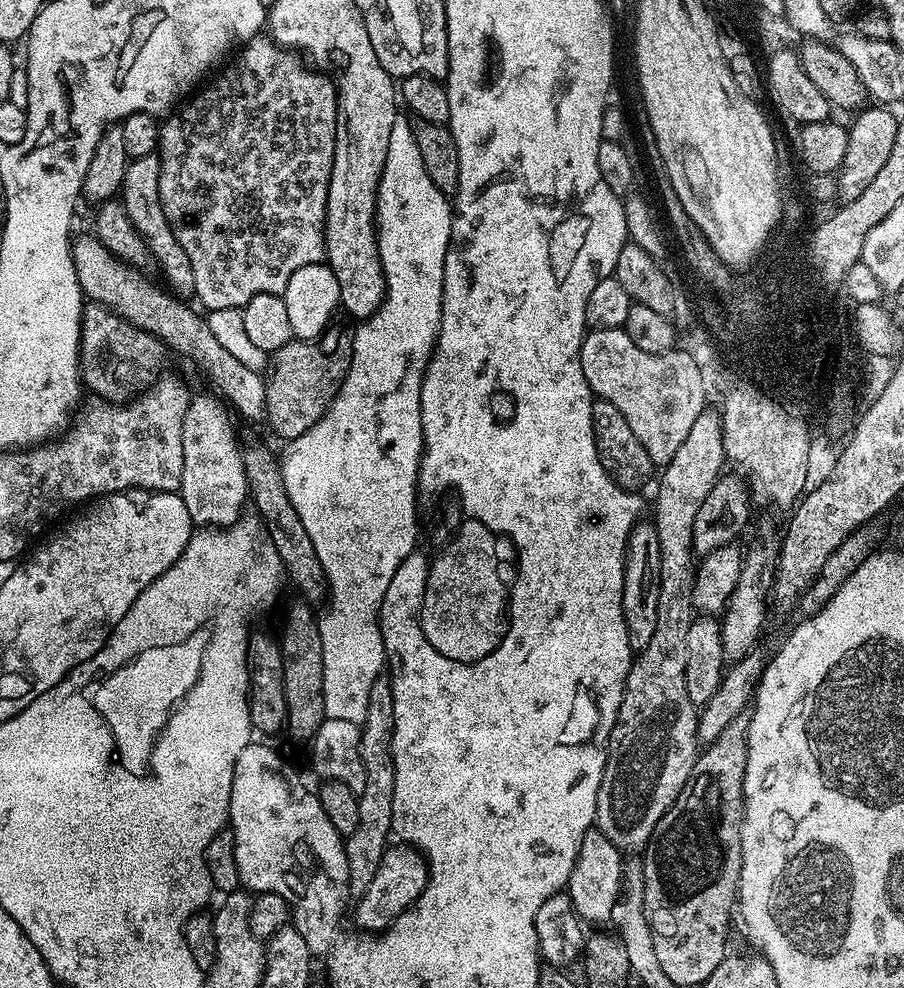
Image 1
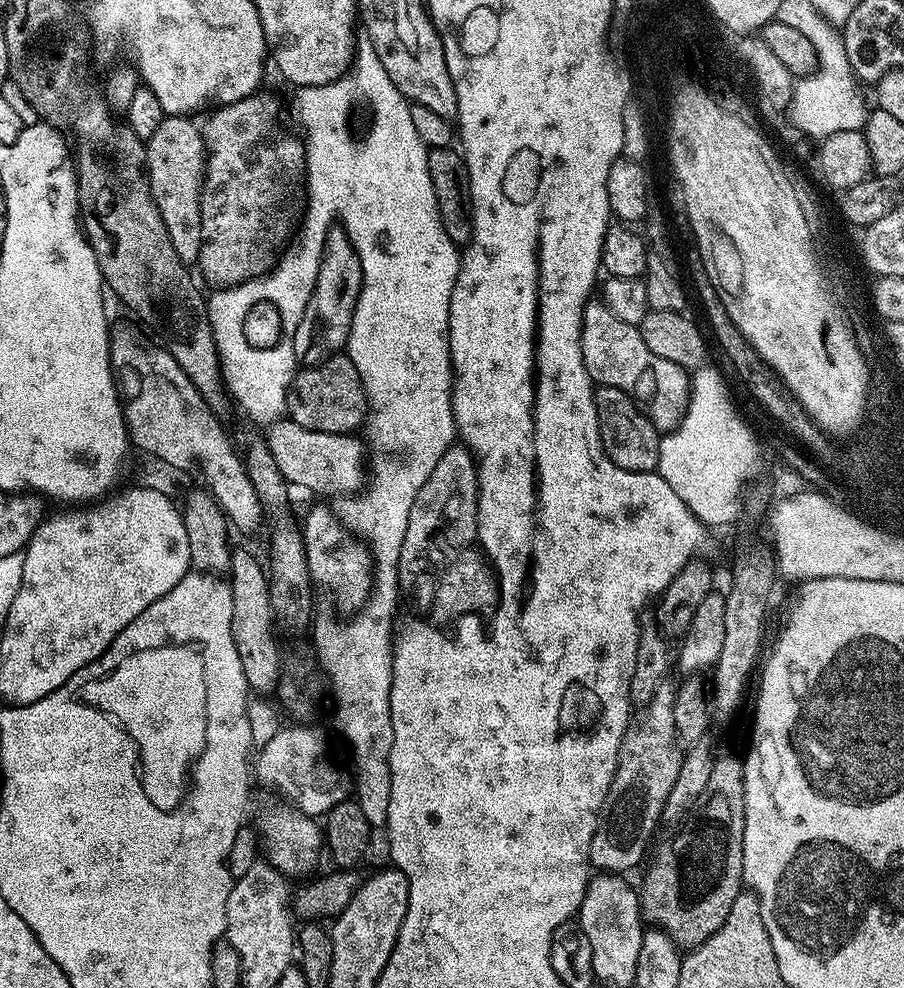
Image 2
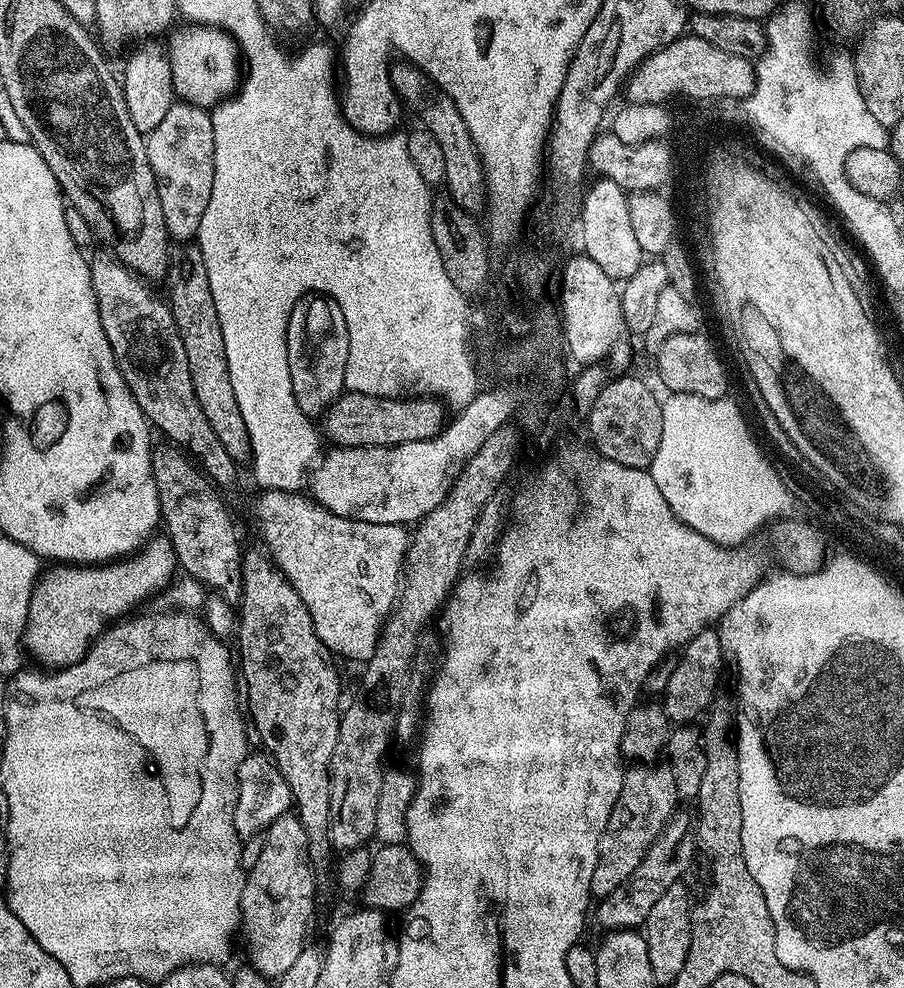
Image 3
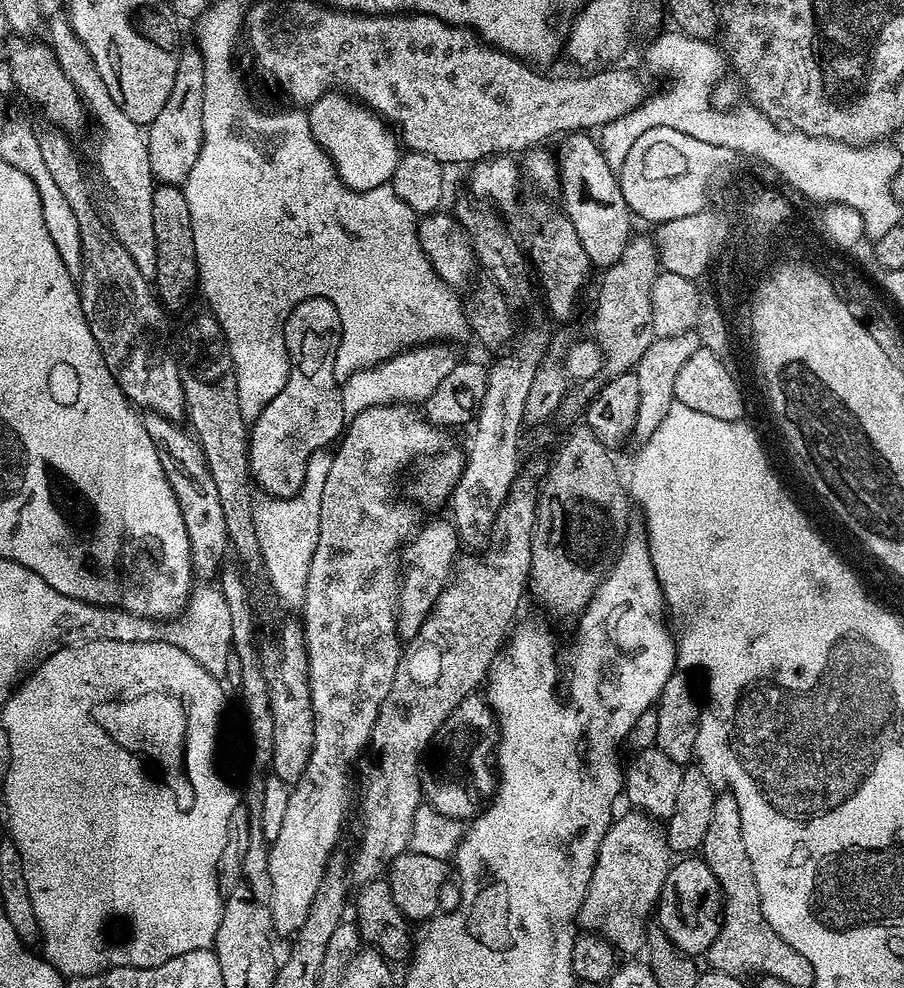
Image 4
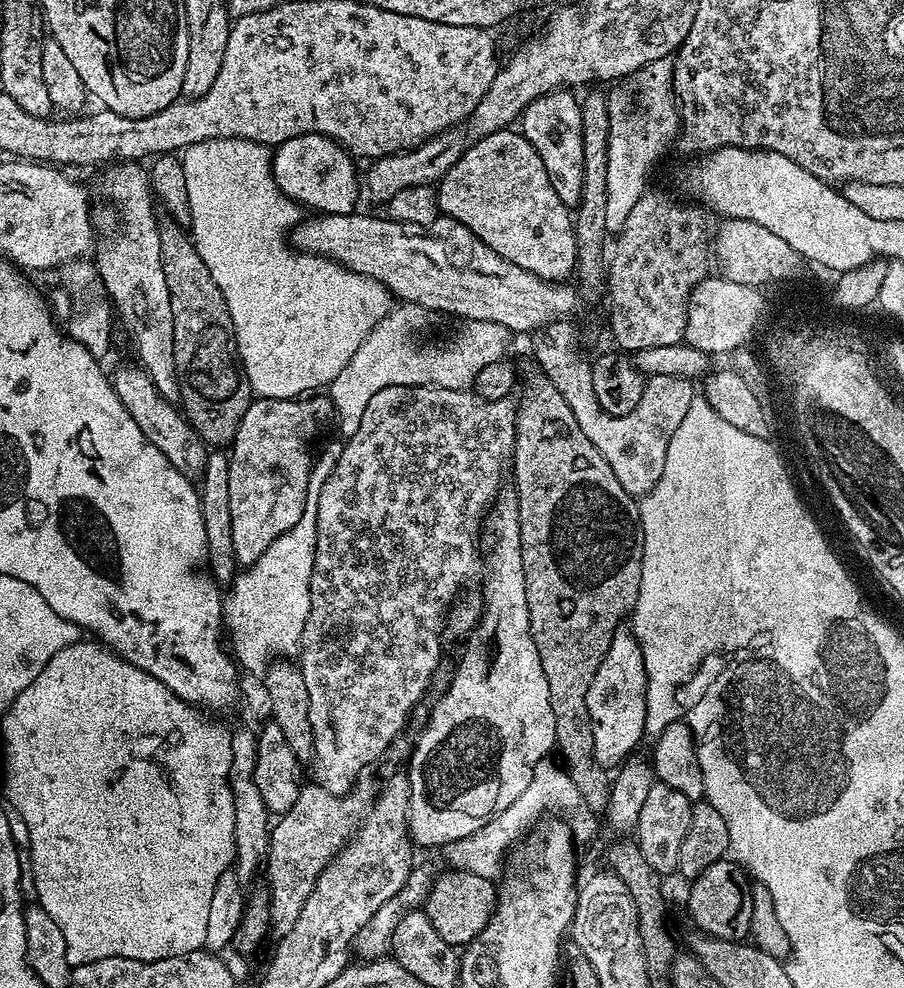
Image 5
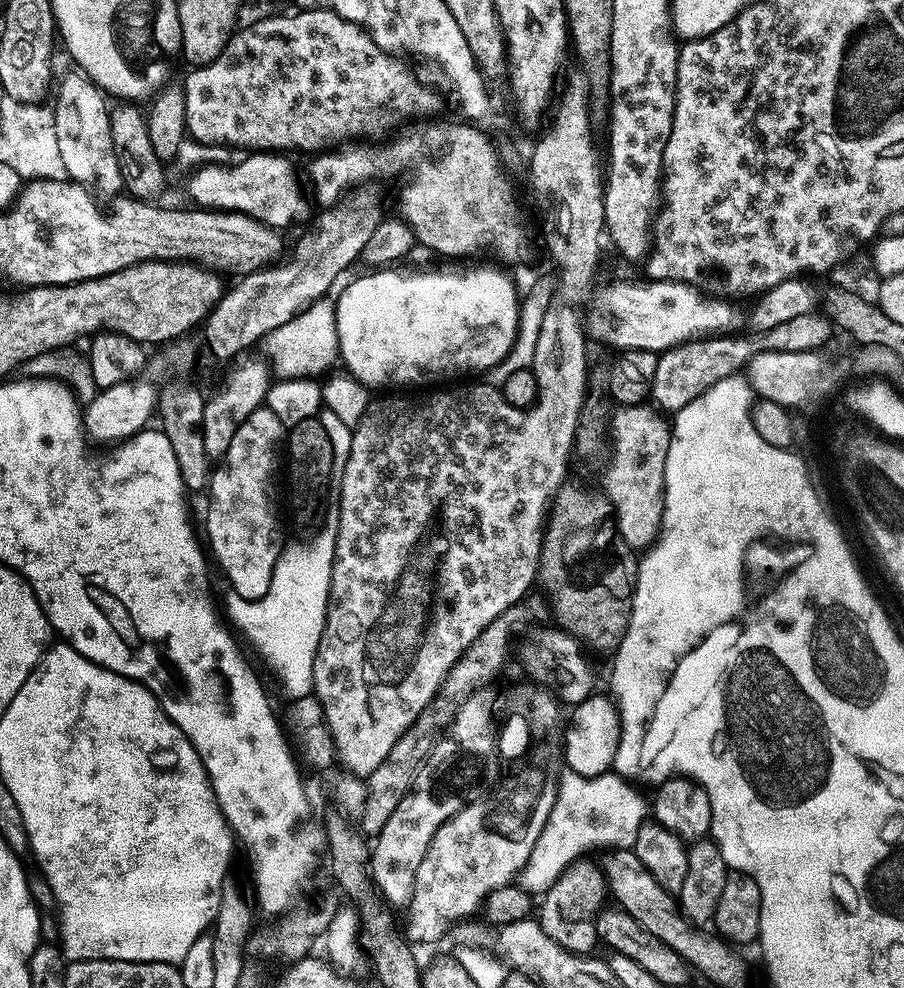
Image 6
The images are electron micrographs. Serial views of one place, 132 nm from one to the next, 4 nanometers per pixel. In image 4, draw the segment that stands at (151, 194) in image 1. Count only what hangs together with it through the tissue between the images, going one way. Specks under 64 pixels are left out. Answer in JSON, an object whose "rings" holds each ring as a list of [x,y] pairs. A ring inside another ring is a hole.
{"rings":[[[186,48],[178,55],[178,70],[174,70],[174,90],[170,90],[170,98],[166,98],[166,106],[162,106],[158,118],[154,118],[154,122],[146,128],[153,177],[161,184],[177,186],[183,185],[194,170],[204,145],[202,90],[206,82],[206,66],[199,48]]]}

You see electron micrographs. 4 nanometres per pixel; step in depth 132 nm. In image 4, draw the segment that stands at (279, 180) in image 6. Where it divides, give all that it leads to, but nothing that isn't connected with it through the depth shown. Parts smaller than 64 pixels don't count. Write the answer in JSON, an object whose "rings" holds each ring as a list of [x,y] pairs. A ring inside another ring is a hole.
{"rings":[[[329,94],[314,101],[307,109],[310,130],[330,157],[341,182],[350,190],[365,192],[389,183],[402,155],[399,143],[388,144],[390,128],[371,110],[359,110],[347,95]]]}

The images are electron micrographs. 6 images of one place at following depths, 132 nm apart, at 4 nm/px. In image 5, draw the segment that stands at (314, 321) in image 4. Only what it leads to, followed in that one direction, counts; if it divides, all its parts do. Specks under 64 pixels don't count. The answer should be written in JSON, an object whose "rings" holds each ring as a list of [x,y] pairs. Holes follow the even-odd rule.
{"rings":[[[312,394],[307,398],[291,400],[253,399],[246,410],[242,422],[238,426],[236,436],[230,445],[230,534],[234,534],[234,554],[237,565],[250,566],[266,554],[266,546],[274,542],[286,530],[298,526],[298,518],[306,510],[306,502],[310,498],[308,484],[313,483],[312,439],[320,432],[320,424],[327,422],[333,415],[332,401],[327,395]]]}

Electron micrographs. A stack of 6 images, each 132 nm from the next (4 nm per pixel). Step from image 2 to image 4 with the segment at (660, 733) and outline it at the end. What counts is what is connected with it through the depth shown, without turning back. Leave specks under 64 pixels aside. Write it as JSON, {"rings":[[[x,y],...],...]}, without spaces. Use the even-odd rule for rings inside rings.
{"rings":[[[643,812],[617,815],[600,843],[594,874],[580,907],[578,924],[585,933],[607,940],[617,953],[640,954],[646,948],[646,925],[657,907],[674,856],[665,829]]]}

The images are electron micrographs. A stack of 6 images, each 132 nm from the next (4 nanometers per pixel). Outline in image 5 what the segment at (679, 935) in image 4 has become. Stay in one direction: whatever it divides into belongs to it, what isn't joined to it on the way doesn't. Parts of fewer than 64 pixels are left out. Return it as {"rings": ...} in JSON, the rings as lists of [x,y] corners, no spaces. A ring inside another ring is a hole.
{"rings":[[[728,858],[706,866],[706,870],[691,881],[689,888],[692,889],[688,892],[688,916],[696,923],[695,927],[719,940],[743,941],[752,930],[752,888],[747,879],[745,869]]]}

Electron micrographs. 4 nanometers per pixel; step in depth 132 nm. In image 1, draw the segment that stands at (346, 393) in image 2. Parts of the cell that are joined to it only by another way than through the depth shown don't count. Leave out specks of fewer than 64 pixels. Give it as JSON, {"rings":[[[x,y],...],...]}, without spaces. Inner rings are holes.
{"rings":[[[335,326],[329,327],[317,340],[297,340],[292,338],[288,344],[271,353],[270,368],[272,373],[266,376],[266,406],[268,407],[267,423],[281,436],[284,442],[298,438],[310,430],[328,412],[330,402],[340,392],[342,382],[348,377],[352,365],[352,338],[346,331]]]}

